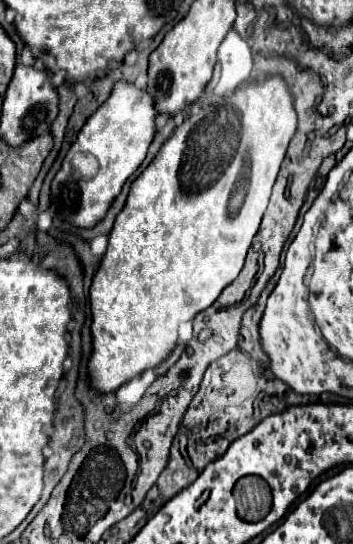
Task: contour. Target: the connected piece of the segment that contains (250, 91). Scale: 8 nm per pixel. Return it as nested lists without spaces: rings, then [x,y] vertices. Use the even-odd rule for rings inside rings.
[[[271,75],[267,79],[259,79],[259,81],[251,81],[245,83],[241,87],[237,87],[231,95],[215,101],[215,103],[207,103],[205,107],[201,107],[201,111],[197,115],[187,117],[175,131],[173,135],[163,143],[163,147],[159,149],[159,153],[153,157],[153,161],[149,163],[149,167],[133,181],[131,189],[129,189],[129,197],[127,203],[123,207],[123,211],[117,215],[115,225],[109,233],[109,247],[99,263],[99,269],[93,277],[93,285],[91,285],[91,315],[93,315],[93,323],[91,323],[91,335],[93,335],[93,355],[89,359],[89,377],[91,377],[91,385],[97,387],[103,393],[115,391],[119,389],[125,381],[133,379],[135,375],[141,375],[147,369],[157,367],[175,347],[177,343],[177,327],[181,323],[191,321],[199,311],[207,309],[209,305],[213,305],[213,301],[221,295],[221,291],[235,281],[235,277],[241,273],[243,263],[245,263],[245,255],[253,243],[255,233],[259,231],[263,213],[267,209],[269,197],[271,197],[271,189],[275,183],[275,177],[279,173],[279,167],[285,159],[289,141],[293,139],[297,129],[297,111],[293,105],[293,95],[289,91],[287,81],[281,75]],[[243,191],[243,201],[239,205],[237,211],[231,211],[231,197],[235,193]]]

